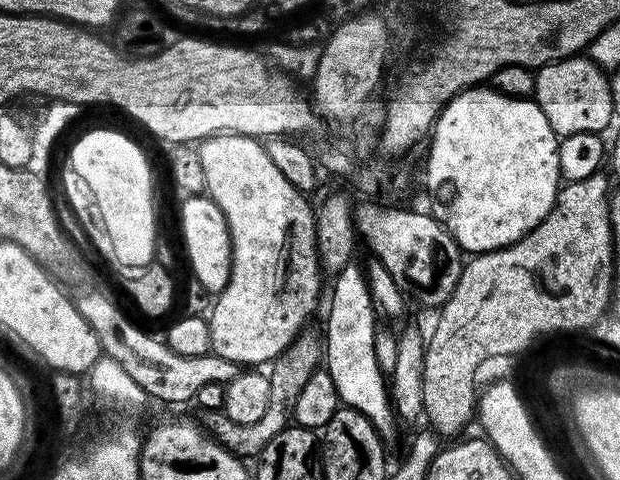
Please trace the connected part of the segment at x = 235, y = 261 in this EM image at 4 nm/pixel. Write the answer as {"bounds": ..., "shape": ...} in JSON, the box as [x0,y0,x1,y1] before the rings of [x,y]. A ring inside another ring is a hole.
{"bounds":[201,157,325,365],"shape":[[[270,157],[267,163],[238,163],[237,160],[229,160],[227,163],[207,163],[207,159],[201,159],[201,166],[204,169],[204,185],[206,194],[221,209],[225,221],[229,225],[229,237],[231,238],[231,272],[225,289],[214,296],[215,304],[211,307],[209,314],[209,326],[211,328],[211,351],[221,356],[225,361],[233,361],[240,365],[264,365],[270,364],[277,356],[295,340],[304,330],[307,318],[315,311],[319,303],[319,286],[325,280],[324,272],[320,268],[320,257],[318,243],[315,240],[315,214],[313,207],[307,204],[308,196],[299,191],[285,176],[279,172],[277,165],[273,165]]]}

